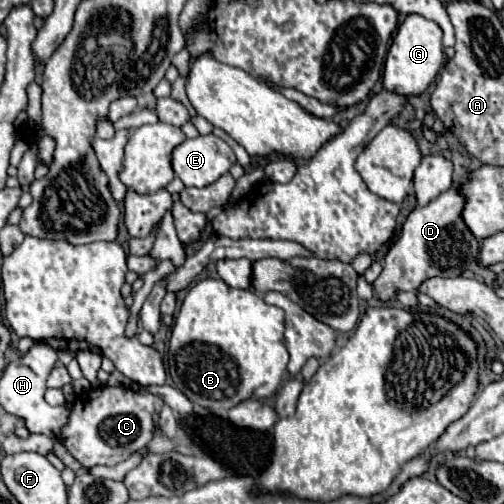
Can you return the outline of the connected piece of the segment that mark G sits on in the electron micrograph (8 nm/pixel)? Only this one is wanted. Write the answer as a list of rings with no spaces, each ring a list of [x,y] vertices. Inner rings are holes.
[[[415,13],[407,15],[407,19],[401,23],[397,35],[393,37],[393,43],[387,53],[385,71],[383,71],[383,87],[391,93],[405,95],[405,97],[423,95],[445,63],[441,37],[443,37],[443,33],[437,23],[433,23],[421,15],[415,15]]]

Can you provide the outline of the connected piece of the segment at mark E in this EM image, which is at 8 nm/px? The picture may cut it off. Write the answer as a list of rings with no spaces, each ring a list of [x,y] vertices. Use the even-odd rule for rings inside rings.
[[[213,133],[185,139],[173,151],[173,171],[185,187],[207,187],[225,175],[233,163],[233,149]]]

